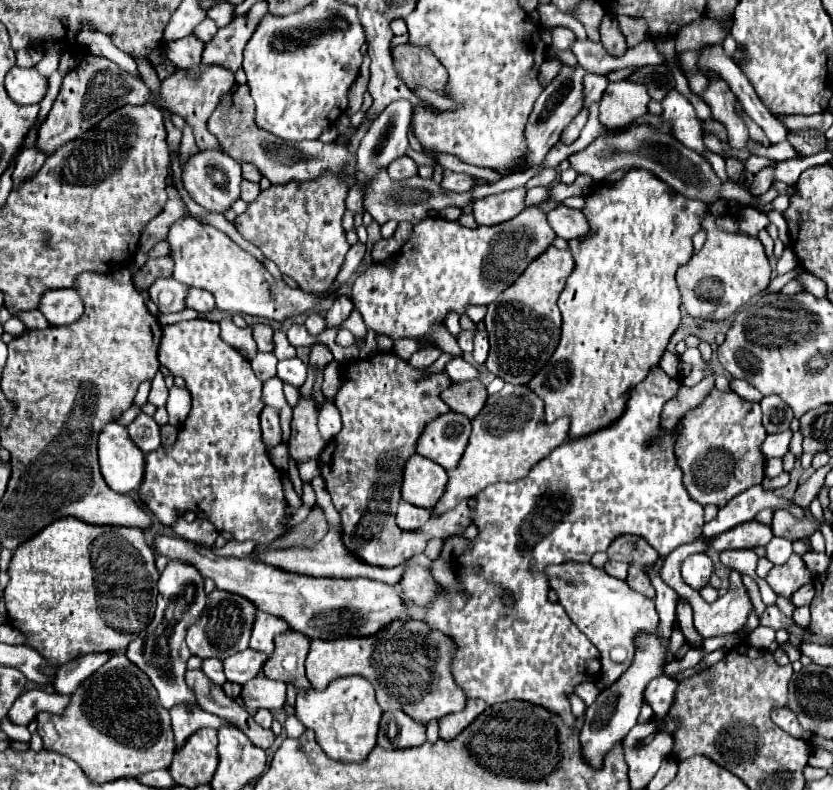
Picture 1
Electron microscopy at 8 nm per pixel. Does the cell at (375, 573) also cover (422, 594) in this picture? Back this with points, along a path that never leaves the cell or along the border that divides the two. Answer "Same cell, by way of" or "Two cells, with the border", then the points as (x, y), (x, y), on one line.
Two cells, with the border (400, 589), (399, 580), (402, 580), (403, 572), (406, 572), (406, 569), (411, 564), (419, 564), (419, 566), (425, 567), (426, 569), (430, 570)

